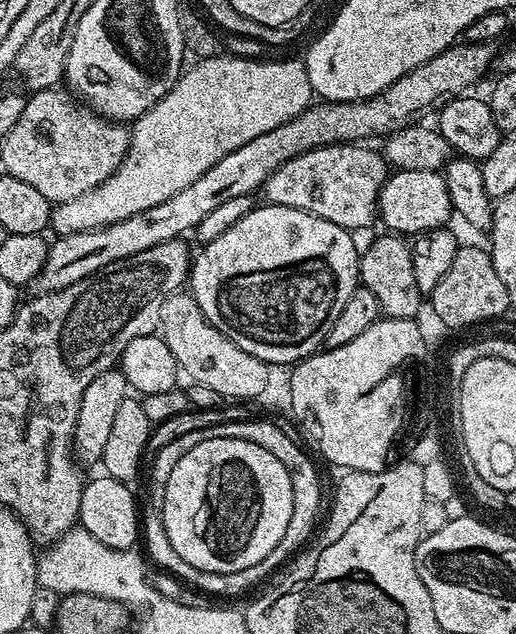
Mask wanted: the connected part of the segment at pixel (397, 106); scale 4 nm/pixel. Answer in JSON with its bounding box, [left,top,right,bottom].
[35,42,494,292]

